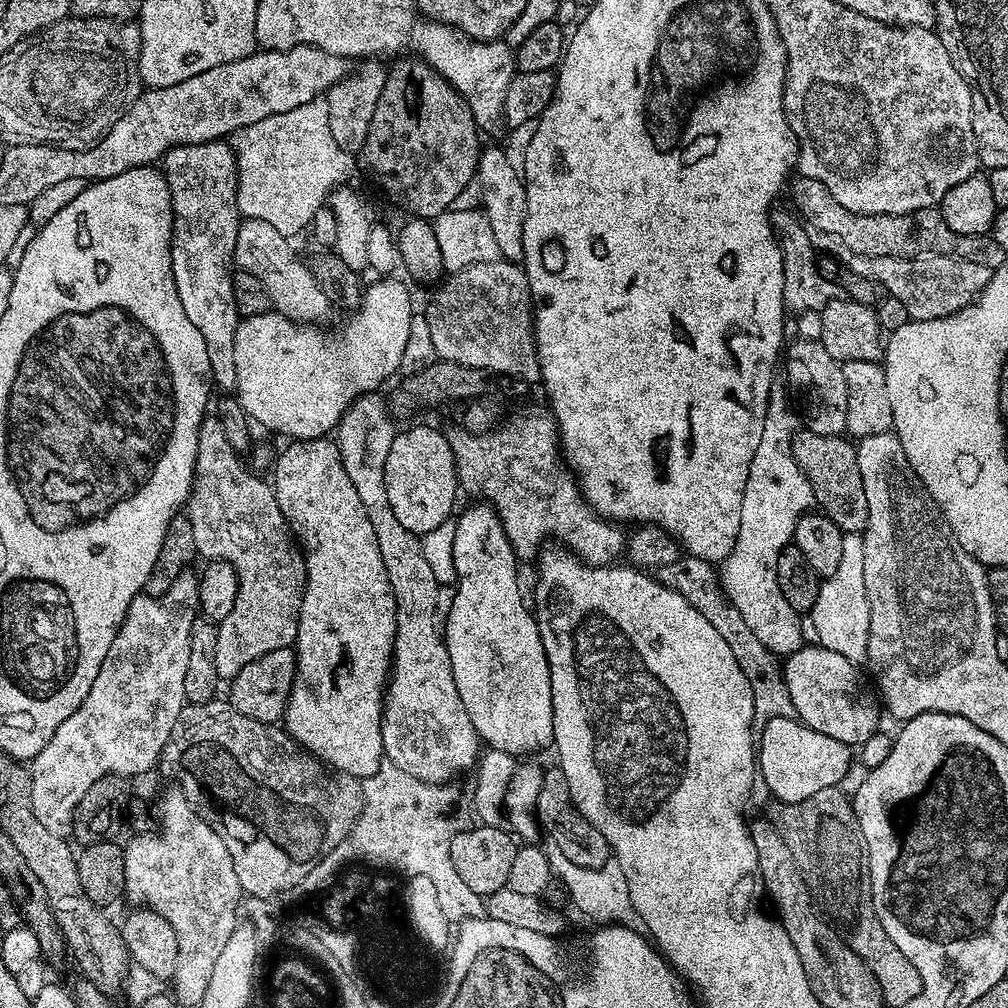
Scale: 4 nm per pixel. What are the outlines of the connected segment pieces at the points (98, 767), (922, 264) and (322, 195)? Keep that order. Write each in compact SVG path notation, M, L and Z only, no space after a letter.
M186 570L163 596L157 598L141 594L130 602L130 610L126 610L126 618L120 624L114 642L110 642L110 650L106 650L102 670L98 670L98 678L94 678L90 694L86 694L82 706L74 710L74 714L70 714L58 730L54 730L54 738L50 738L50 742L46 742L46 746L42 746L40 753L31 760L30 798L34 798L34 814L46 830L65 838L71 837L72 816L76 813L78 802L82 802L82 794L86 794L98 778L137 778L155 764L157 767L170 738L170 730L174 730L174 722L178 722L178 714L182 714L186 703L186 665L190 659L190 630L198 619L199 585L197 573Z
M808 228L808 233L817 253L829 252L844 263L843 267L847 271L862 274L866 278L874 278L883 284L885 293L898 298L898 302L906 306L909 317L913 320L933 320L954 314L958 309L966 307L979 298L993 274L993 269L978 266L978 262L966 262L962 258L953 256L917 256L916 259L911 260L854 254L854 250L846 246L846 242L830 234L822 234L822 230Z
M324 98L311 100L305 106L298 106L286 114L274 114L262 122L254 122L239 128L230 137L232 151L236 155L236 208L241 217L274 226L278 234L295 238L300 231L311 225L314 214L325 207L329 193L354 172L354 160L349 153L334 142L328 121L328 101Z

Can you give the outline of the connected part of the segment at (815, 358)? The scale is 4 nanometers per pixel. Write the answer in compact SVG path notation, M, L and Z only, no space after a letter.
M819 339L796 340L787 345L782 356L782 372L788 375L787 383L804 391L804 404L808 407L807 431L827 436L844 436L847 433L847 384L841 361L826 350Z

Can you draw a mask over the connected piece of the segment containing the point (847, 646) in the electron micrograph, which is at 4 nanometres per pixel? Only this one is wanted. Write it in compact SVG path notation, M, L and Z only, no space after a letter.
M846 534L842 538L842 559L838 570L821 583L820 593L810 613L812 628L816 631L815 643L826 650L834 650L834 654L842 654L842 658L849 660L851 664L863 665L868 658L868 631L870 630L870 610L866 598L866 582L862 578L862 550L864 538L860 534Z

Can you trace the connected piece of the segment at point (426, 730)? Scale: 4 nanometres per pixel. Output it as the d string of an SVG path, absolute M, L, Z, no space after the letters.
M369 394L360 396L357 400L352 401L352 405L344 411L344 416L340 419L340 423L334 429L334 443L340 452L342 458L342 466L346 466L346 474L350 478L350 482L354 482L354 491L358 493L358 499L362 501L362 506L366 506L366 518L370 518L370 526L374 526L374 538L378 538L378 550L382 554L382 562L386 562L386 574L390 578L390 586L394 590L394 598L396 599L396 633L394 634L394 646L392 647L392 667L386 685L386 695L384 698L384 713L382 714L382 746L384 747L384 756L387 763L398 766L398 770L406 770L406 774L410 774L419 780L425 780L431 784L443 784L456 778L459 772L464 772L473 767L477 763L478 757L482 752L482 741L480 735L474 730L474 722L470 722L470 714L466 714L466 706L462 706L462 698L458 698L458 686L454 686L454 670L450 670L450 654L446 650L442 639L441 629L438 627L438 616L436 620L436 591L438 585L434 578L434 573L430 571L430 566L426 562L426 558L422 555L422 546L420 545L420 536L414 532L408 532L406 526L402 526L402 522L398 522L394 510L390 510L390 498L386 498L386 482L384 481L384 471L386 470L386 454L390 454L390 446L394 442L398 431L397 425L392 425L393 419L390 417L389 407L386 400L380 397L380 394Z

